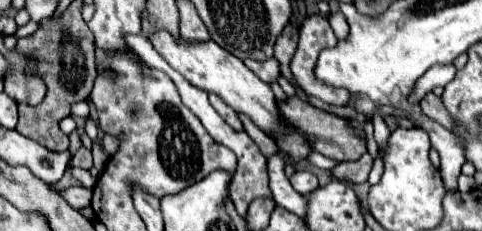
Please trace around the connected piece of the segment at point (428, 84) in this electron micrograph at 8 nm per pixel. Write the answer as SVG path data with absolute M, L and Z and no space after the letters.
M431 66L417 82L415 92L411 94L411 102L419 102L427 92L431 92L435 86L445 86L455 78L455 66Z

